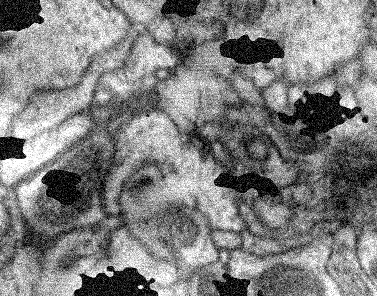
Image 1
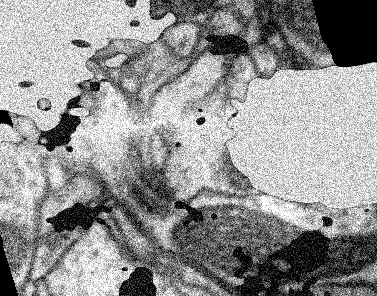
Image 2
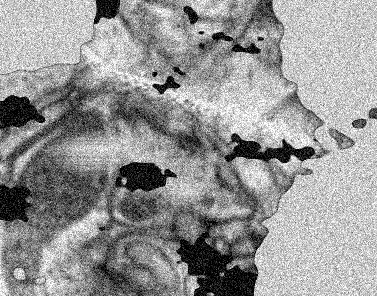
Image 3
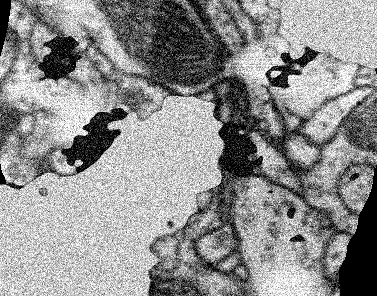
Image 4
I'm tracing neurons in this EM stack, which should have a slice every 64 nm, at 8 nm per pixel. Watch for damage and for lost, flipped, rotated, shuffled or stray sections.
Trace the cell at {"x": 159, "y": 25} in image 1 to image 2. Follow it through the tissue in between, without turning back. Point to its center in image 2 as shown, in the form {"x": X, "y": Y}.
{"x": 56, "y": 172}

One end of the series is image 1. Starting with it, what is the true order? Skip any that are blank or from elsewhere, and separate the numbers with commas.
1, 4, 3, 2

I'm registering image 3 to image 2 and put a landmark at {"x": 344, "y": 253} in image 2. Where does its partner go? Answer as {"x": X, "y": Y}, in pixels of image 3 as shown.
{"x": 22, "y": 260}

